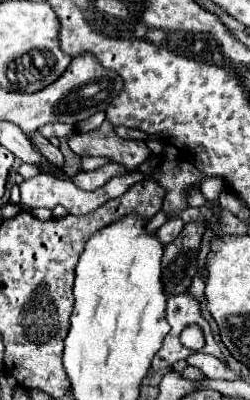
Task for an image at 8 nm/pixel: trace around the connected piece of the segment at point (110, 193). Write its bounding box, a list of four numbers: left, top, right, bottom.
[19,173,147,215]

